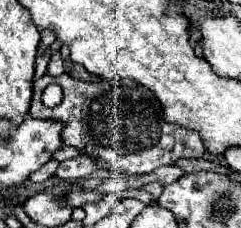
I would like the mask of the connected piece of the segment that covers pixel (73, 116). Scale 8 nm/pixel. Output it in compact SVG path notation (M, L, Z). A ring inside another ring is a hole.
M63 73L55 79L55 83L63 87L63 101L57 107L49 109L41 103L41 93L53 82L54 78L49 75L43 75L35 81L29 115L37 119L61 121L63 143L89 155L101 169L123 175L143 175L151 173L161 165L173 165L173 161L177 161L179 157L191 159L203 157L205 153L199 133L161 121L161 107L155 95L133 79L87 83L71 79L67 73ZM141 127L145 127L145 131L141 131Z

